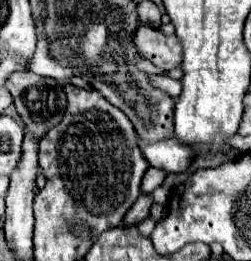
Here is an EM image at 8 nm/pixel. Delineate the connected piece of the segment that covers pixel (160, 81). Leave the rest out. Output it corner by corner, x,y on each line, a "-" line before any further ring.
153,75
151,79
153,79
153,85
155,87
159,87
165,93
169,93
173,99
177,99
181,95
181,89
183,89
181,81
175,81
175,79
167,77
167,75

